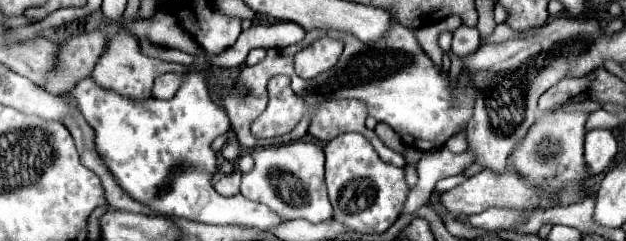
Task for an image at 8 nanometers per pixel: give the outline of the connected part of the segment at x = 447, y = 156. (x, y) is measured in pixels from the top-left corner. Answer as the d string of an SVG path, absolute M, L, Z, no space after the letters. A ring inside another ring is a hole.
M440 147L438 151L426 151L422 153L416 169L418 169L418 183L414 189L410 189L410 195L404 203L402 213L414 213L418 207L426 205L434 185L452 175L464 173L466 167L474 163L474 151L464 151L464 153L452 153L448 147Z

